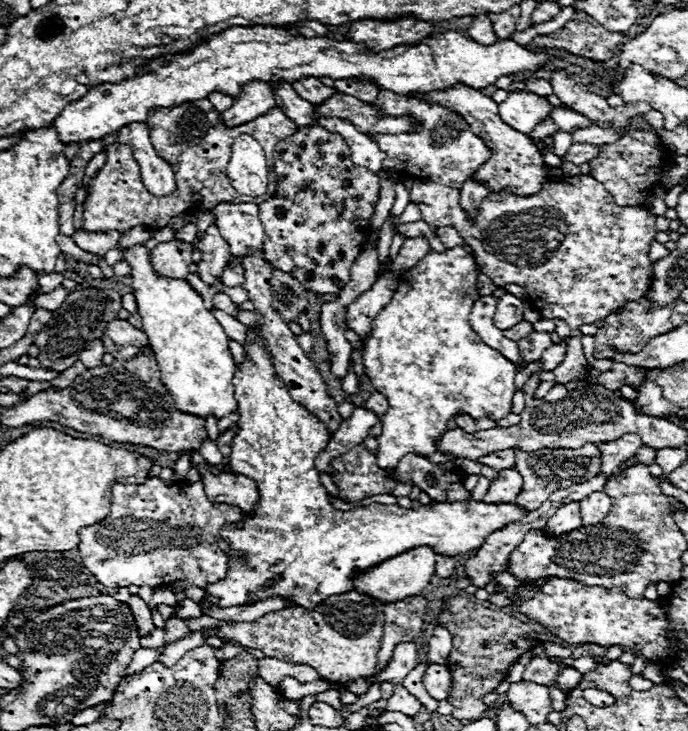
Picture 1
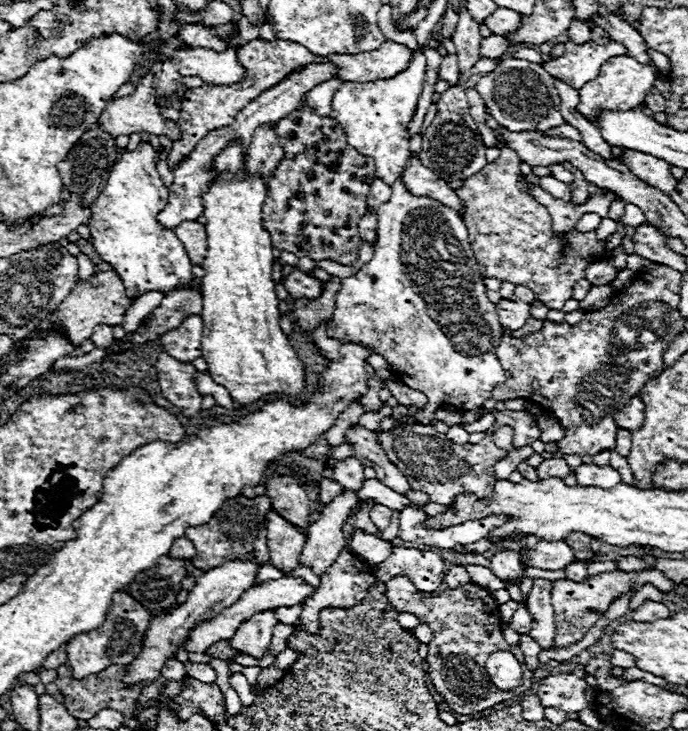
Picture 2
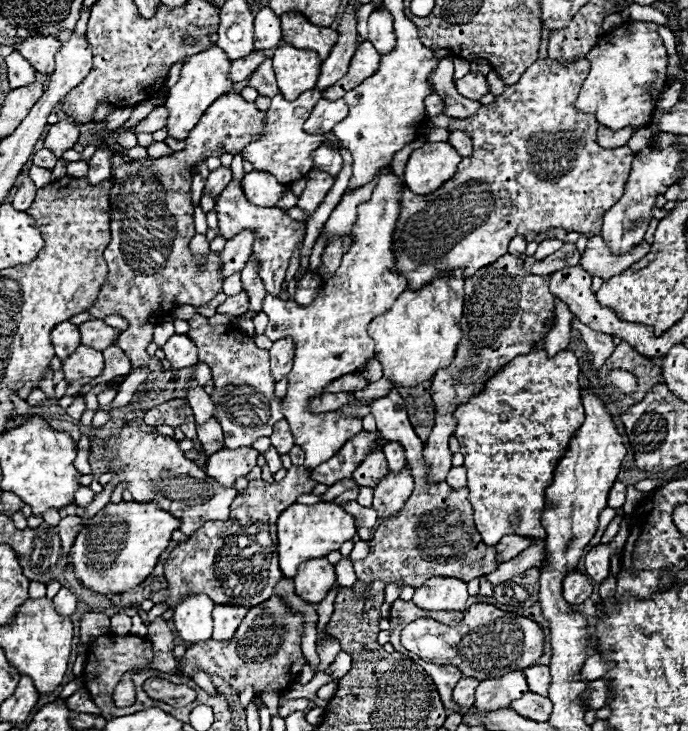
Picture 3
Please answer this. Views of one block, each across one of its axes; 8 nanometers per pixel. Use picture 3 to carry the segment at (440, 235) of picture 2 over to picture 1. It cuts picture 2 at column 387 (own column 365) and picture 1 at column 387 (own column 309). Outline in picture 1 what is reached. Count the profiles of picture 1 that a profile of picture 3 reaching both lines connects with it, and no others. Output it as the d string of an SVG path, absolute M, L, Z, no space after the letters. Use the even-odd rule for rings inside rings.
M450 248L442 254L426 254L414 270L400 276L394 300L380 310L372 322L372 336L364 342L364 374L370 378L374 388L386 396L388 412L380 416L382 434L376 436L380 454L378 464L386 470L396 468L404 454L428 456L436 452L434 440L446 430L450 418L460 412L470 414L474 420L482 416L494 416L496 420L506 418L512 412L512 396L516 392L514 376L518 368L504 358L498 350L486 346L470 328L468 316L474 302L480 298L476 278L480 270L474 258L462 248Z

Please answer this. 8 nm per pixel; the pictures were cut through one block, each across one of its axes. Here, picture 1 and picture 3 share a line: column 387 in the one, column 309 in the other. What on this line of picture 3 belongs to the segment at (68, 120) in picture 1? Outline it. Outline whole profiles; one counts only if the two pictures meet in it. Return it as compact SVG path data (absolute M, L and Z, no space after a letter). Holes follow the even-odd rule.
M284 44L276 48L272 60L274 60L278 90L286 100L294 100L302 92L312 90L316 86L322 64L316 52Z

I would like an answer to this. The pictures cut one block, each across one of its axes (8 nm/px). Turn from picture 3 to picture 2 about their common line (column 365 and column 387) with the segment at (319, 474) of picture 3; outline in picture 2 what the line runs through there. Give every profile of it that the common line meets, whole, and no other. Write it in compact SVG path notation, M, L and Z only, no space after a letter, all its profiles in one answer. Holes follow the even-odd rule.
M404 424L378 434L378 444L386 452L388 460L398 466L406 476L412 490L428 494L436 504L448 504L460 492L472 492L482 498L494 490L494 464L506 458L506 450L498 448L490 440L492 432L486 432L486 438L480 444L452 444L446 434L436 432L432 426Z

